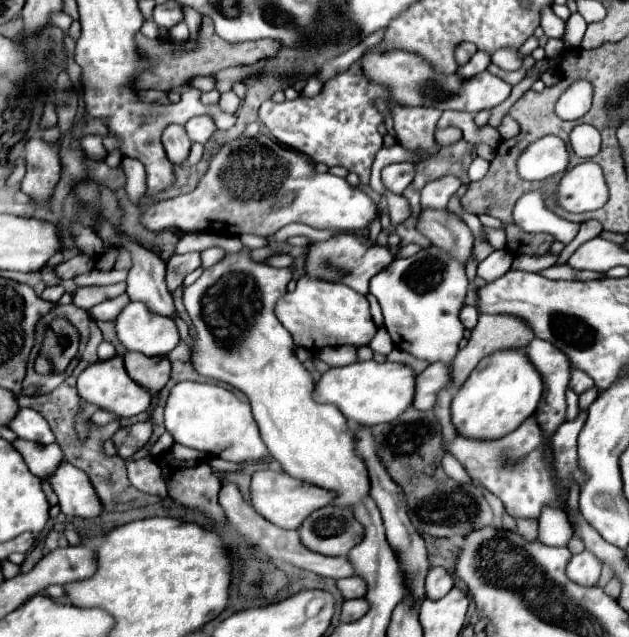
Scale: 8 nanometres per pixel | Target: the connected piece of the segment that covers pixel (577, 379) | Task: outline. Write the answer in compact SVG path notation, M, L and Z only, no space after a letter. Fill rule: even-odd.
M577 368L571 370L571 382L569 382L569 388L571 388L575 394L581 394L581 392L589 390L591 386L593 386L593 380L591 380L585 372L581 372L581 370L577 370Z

